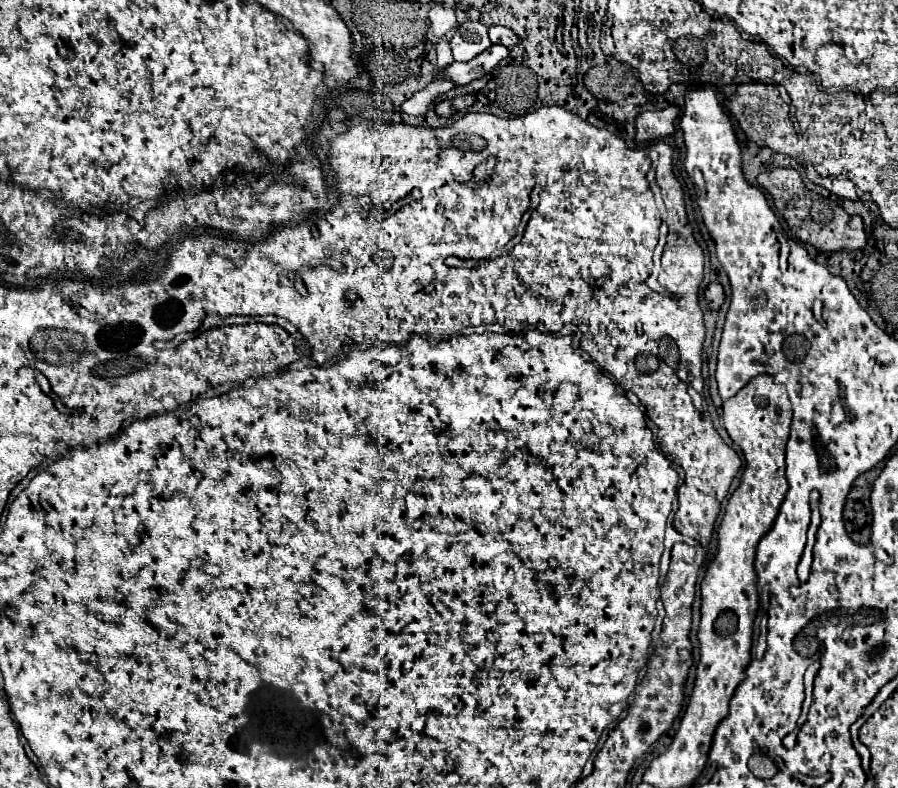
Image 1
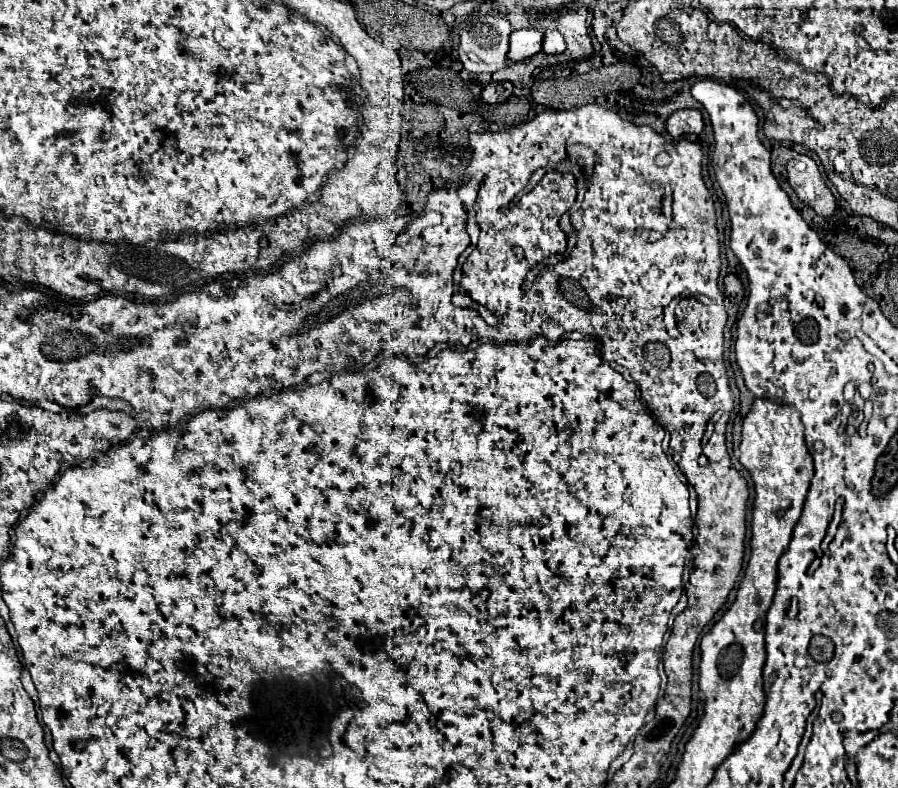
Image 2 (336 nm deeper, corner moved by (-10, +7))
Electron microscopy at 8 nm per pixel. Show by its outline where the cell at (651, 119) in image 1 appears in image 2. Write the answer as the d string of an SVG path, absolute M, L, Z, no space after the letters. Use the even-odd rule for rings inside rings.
M679 109L667 119L667 133L671 137L683 137L687 133L699 135L703 131L703 117L699 109Z

